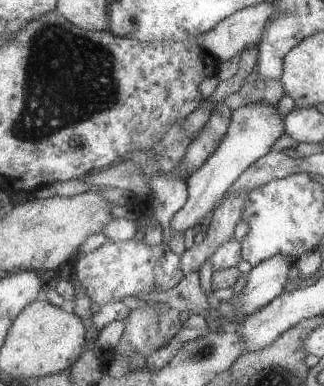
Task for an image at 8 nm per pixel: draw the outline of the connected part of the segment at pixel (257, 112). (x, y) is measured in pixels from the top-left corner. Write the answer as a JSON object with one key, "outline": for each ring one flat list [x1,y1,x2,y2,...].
{"outline":[[260,101,241,106,233,111,233,118,227,136,221,142,219,150,213,154,203,168,199,168,188,180,189,194,185,206,173,215,171,221,172,239,170,245,178,255,183,255,190,247,191,230,201,226,201,222,213,214,223,194,235,184,235,181,259,158,271,152,273,144,286,133,285,117,277,111,277,103]]}

